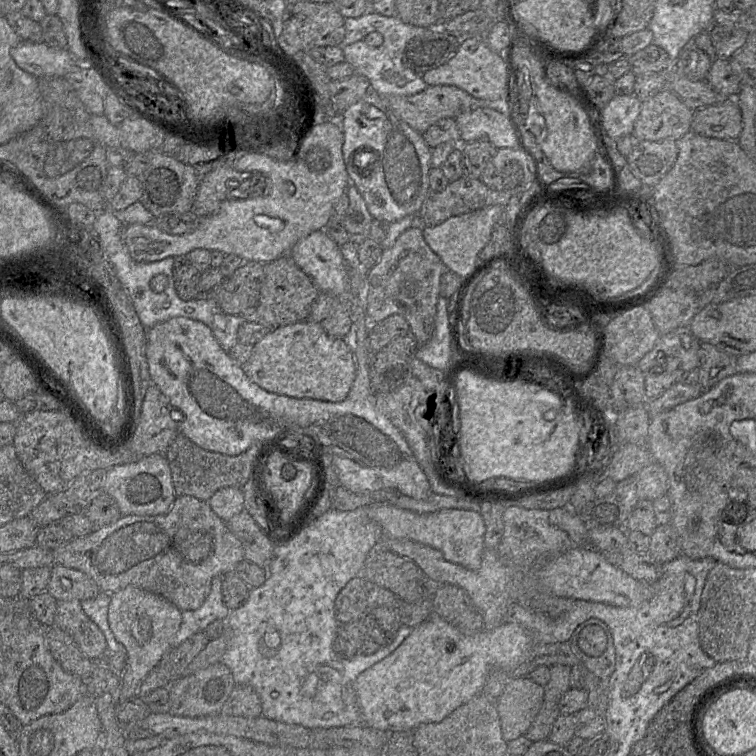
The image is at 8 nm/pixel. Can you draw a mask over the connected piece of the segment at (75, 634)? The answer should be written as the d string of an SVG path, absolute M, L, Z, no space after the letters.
M79 600L57 601L54 625L67 632L90 659L101 656L107 649L104 634L83 612Z

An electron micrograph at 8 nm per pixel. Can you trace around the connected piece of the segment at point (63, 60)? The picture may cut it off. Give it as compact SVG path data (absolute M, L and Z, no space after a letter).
M21 41L11 49L11 56L17 66L32 74L36 78L64 77L70 71L77 68L77 61L67 48L52 47L45 42Z

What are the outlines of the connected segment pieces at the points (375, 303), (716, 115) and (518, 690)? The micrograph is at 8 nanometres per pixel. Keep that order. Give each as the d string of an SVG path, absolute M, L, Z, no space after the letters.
M414 225L406 229L391 247L383 249L378 263L367 271L366 306L370 325L377 324L391 315L403 316L419 345L427 343L434 333L440 278L447 270L425 242L422 228L421 225Z
M735 97L694 111L691 131L712 138L737 140L742 131L742 115Z
M529 677L511 679L497 700L497 711L504 740L524 735L544 700L544 686Z

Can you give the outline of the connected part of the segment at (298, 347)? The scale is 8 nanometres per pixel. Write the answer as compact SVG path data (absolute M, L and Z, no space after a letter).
M309 319L272 329L253 346L251 357L242 368L251 381L268 392L328 402L344 401L356 374L346 339L329 336Z

